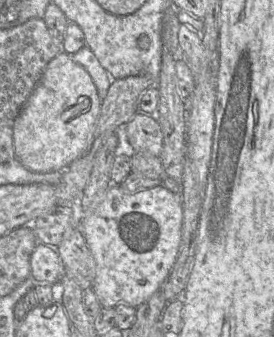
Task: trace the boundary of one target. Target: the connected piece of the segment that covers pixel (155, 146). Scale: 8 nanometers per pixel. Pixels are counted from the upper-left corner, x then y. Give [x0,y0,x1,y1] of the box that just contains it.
[125,111,163,157]

